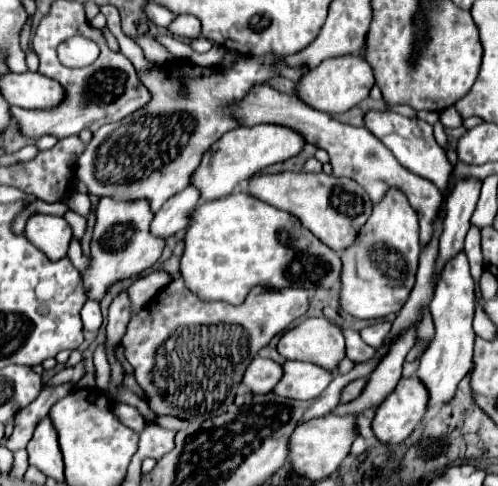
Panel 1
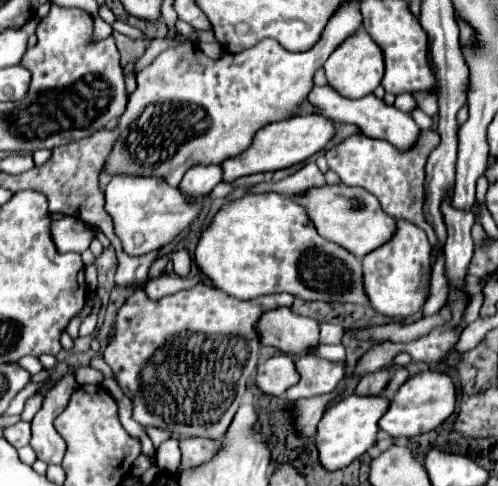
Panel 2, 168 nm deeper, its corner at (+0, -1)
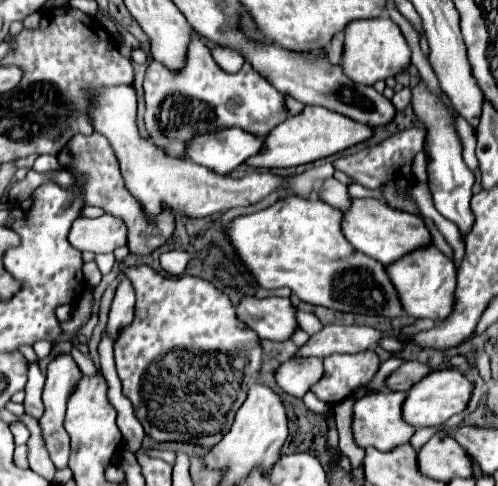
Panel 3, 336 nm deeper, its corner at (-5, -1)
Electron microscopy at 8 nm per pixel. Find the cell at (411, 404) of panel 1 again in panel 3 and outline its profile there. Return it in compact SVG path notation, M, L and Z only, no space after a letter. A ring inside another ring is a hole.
M437 368L429 372L415 388L407 392L407 400L403 402L403 420L415 428L435 428L445 424L453 414L459 414L467 408L473 384L455 368Z

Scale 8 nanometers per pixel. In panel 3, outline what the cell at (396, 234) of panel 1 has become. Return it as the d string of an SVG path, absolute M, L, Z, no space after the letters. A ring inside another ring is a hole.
M433 244L427 248L419 248L413 254L405 256L403 260L395 260L395 264L385 266L391 284L397 290L397 296L403 304L405 314L413 318L431 318L431 320L443 320L451 312L453 304L453 290L455 290L455 276L457 268L453 260L449 260L445 254L441 254Z

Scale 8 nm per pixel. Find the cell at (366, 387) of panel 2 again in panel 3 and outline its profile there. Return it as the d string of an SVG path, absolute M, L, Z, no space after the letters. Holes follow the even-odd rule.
M405 362L401 368L391 372L385 380L387 390L399 390L407 392L415 382L419 382L427 372L431 372L429 366L419 364L419 362Z

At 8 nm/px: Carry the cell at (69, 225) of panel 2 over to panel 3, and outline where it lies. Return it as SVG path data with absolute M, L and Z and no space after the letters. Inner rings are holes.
M113 216L77 218L69 232L69 244L79 252L105 254L127 244L127 228L123 220Z

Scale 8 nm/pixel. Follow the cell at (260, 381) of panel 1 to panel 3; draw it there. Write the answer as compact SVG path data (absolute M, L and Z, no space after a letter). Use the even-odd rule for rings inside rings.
M289 358L275 370L275 382L279 388L295 398L303 398L303 394L319 382L323 376L323 360L321 358Z

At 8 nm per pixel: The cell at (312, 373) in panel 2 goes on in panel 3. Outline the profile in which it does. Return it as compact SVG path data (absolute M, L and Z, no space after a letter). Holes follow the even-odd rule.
M373 350L359 354L331 354L323 360L323 366L325 374L311 386L311 392L315 392L315 396L327 404L337 404L351 396L353 388L367 384L375 376L379 356Z

